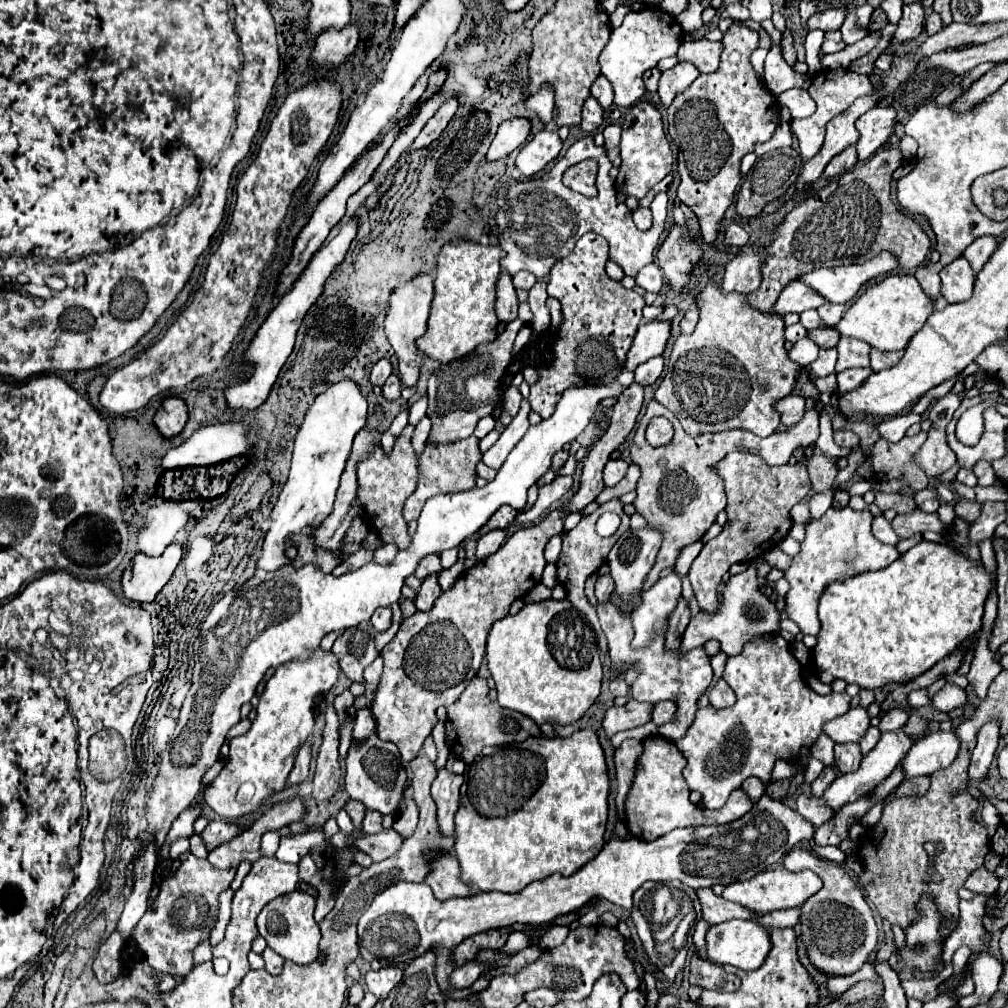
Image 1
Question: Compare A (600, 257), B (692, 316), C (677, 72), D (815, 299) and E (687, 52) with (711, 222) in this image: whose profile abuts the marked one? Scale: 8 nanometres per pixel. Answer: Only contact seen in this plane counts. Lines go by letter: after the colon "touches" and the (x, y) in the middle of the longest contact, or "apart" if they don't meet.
A: apart
B: apart
C: touches (682, 91)
D: apart
E: touches (718, 63)

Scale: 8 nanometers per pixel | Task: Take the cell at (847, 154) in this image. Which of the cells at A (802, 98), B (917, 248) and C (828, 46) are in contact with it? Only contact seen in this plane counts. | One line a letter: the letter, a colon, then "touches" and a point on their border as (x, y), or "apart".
A: apart
B: touches (844, 172)
C: apart

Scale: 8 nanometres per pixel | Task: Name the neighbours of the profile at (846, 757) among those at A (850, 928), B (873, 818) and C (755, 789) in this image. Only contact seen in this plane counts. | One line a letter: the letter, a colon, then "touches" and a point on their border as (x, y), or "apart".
A: apart
B: apart
C: apart

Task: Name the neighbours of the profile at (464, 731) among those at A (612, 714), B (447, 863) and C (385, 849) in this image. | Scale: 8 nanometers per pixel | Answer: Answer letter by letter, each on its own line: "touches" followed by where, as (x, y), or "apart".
A: apart
B: apart
C: apart

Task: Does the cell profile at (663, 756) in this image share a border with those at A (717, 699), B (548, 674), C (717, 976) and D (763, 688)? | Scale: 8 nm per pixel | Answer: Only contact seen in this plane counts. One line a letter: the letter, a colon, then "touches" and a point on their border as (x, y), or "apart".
A: apart
B: apart
C: apart
D: touches (684, 765)

